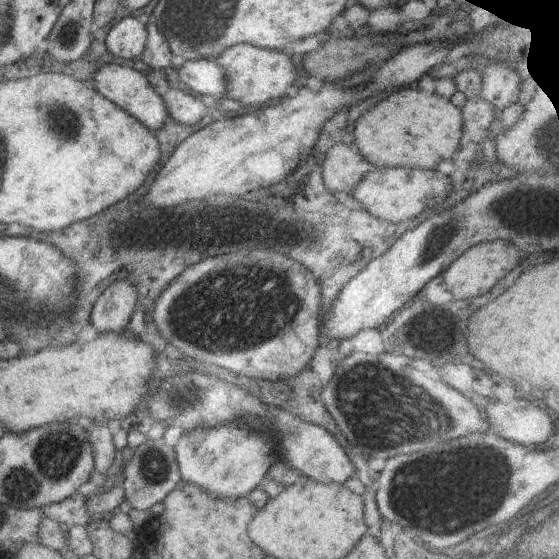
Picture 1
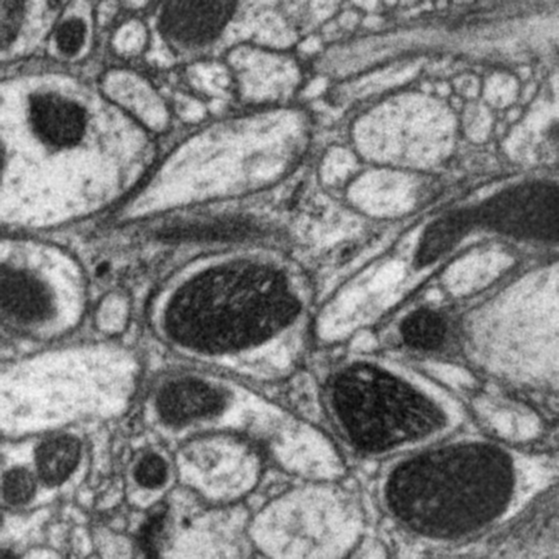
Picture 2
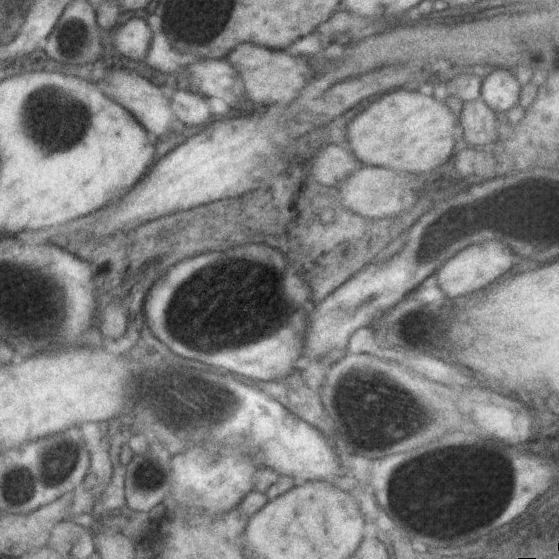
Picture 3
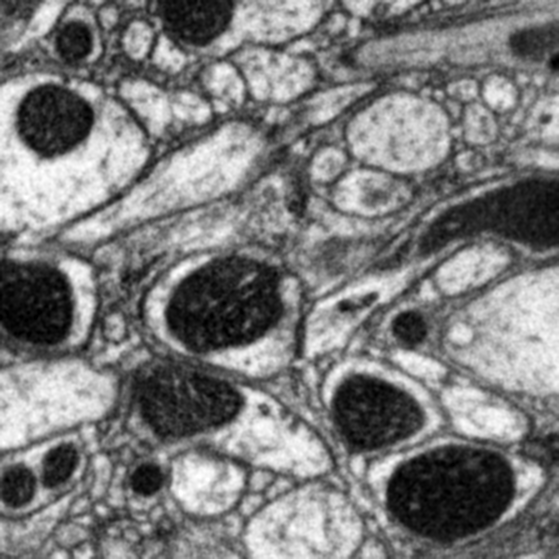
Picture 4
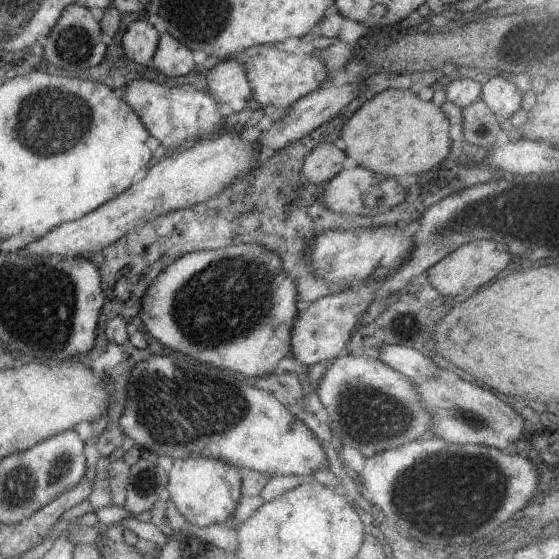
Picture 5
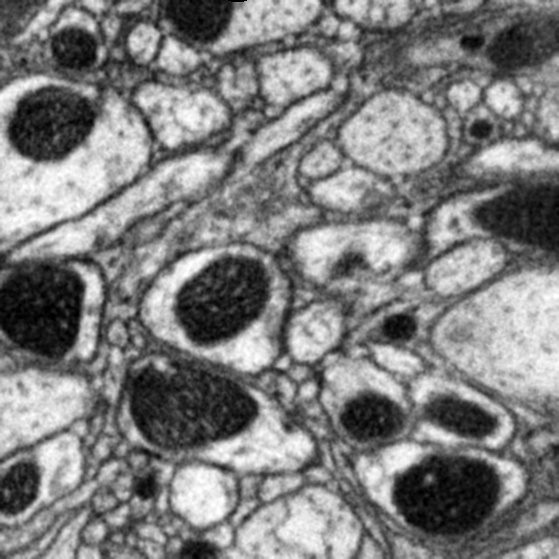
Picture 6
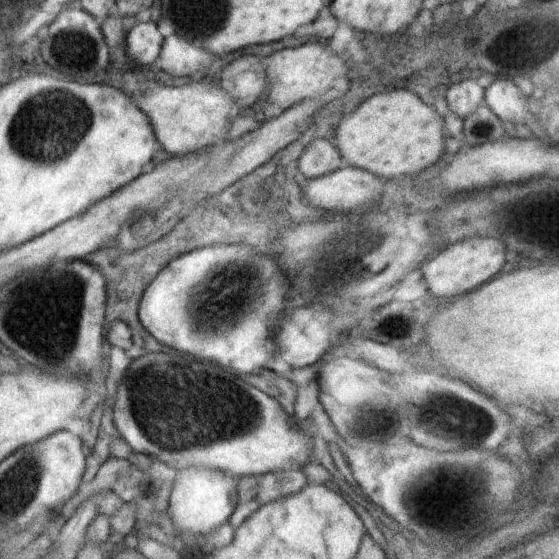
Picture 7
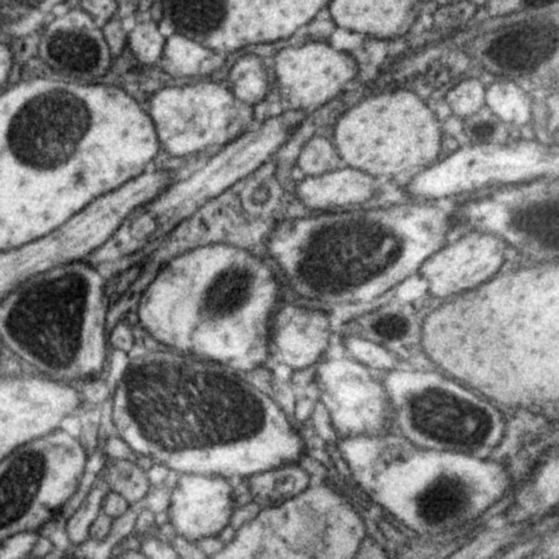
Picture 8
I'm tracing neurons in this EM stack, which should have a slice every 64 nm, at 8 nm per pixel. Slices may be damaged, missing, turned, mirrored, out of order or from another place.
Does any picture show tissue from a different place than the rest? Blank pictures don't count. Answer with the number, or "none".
none

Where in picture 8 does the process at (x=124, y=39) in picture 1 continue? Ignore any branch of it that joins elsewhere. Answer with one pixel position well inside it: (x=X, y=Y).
(x=146, y=42)

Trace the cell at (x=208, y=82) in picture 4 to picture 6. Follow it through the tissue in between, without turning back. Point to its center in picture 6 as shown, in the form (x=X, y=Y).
(x=237, y=84)

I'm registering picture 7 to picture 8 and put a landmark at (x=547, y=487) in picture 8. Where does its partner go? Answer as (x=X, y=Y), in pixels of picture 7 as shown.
(x=547, y=487)

